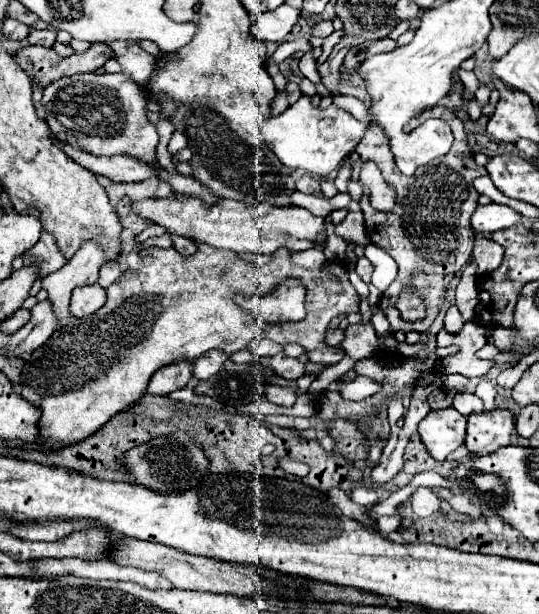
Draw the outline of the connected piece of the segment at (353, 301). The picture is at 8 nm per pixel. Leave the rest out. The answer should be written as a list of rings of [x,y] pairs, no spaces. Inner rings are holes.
[[[199,244],[199,250],[183,258],[175,248],[161,250],[161,248],[143,248],[139,252],[143,266],[139,270],[125,270],[123,276],[107,288],[107,302],[105,306],[87,318],[69,316],[53,334],[51,338],[31,354],[31,360],[25,362],[21,372],[21,382],[31,382],[21,388],[21,396],[41,408],[39,420],[39,434],[45,446],[61,448],[81,442],[95,434],[105,422],[109,422],[115,414],[123,412],[131,404],[139,402],[141,394],[145,394],[149,378],[155,370],[181,362],[181,360],[195,360],[207,350],[221,350],[225,354],[245,350],[249,342],[257,338],[269,338],[277,344],[301,344],[311,362],[317,364],[337,364],[345,354],[339,348],[329,348],[323,344],[325,332],[329,328],[331,318],[337,314],[349,314],[359,310],[359,296],[349,282],[347,268],[337,266],[335,262],[325,262],[319,270],[305,270],[297,268],[291,258],[289,250],[277,250],[271,254],[271,262],[265,266],[255,266],[237,258],[231,250],[211,248],[207,244]],[[287,276],[299,278],[307,288],[307,318],[301,322],[287,322],[287,324],[265,324],[247,312],[243,312],[233,296],[235,292],[253,294],[253,292],[271,292]]]

